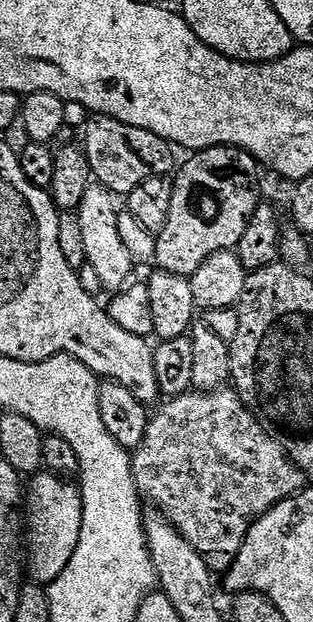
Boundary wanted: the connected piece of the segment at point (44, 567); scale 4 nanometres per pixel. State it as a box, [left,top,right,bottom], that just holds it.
[26,471,84,587]

